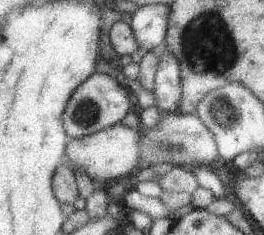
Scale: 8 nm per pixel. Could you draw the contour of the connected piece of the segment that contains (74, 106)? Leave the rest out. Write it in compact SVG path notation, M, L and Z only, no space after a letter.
M100 71L94 72L88 80L80 84L65 111L65 130L71 139L81 138L97 131L120 124L130 112L137 111L130 101L130 92L114 77Z

